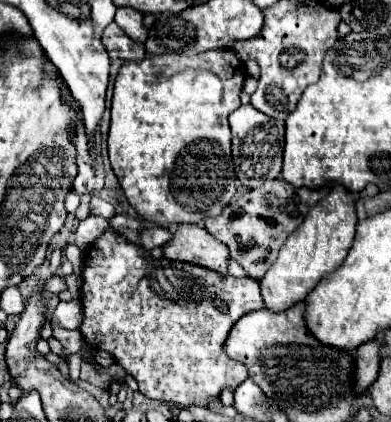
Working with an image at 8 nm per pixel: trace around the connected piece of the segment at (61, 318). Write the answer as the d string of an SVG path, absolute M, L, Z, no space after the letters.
M77 300L73 302L59 302L59 306L55 308L51 320L57 322L61 328L79 328L81 324L81 304Z

